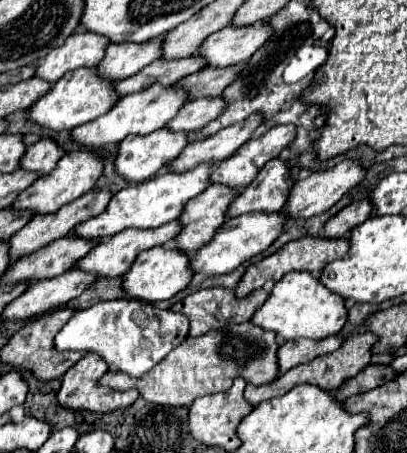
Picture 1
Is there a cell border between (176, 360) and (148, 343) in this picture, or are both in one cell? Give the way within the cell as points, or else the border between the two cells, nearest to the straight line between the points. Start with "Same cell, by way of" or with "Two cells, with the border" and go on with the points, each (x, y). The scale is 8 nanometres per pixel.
Two cells, with the border (108, 370), (127, 374), (132, 378), (142, 378), (143, 375), (146, 375), (157, 363), (160, 363), (175, 347), (183, 343), (188, 336)

